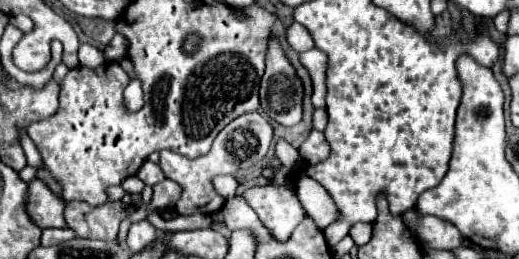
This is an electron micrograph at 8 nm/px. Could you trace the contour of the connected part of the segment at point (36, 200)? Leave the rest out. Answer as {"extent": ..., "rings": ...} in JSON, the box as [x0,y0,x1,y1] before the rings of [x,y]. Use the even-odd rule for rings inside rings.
{"extent":[28,178,68,228],"rings":[[[38,178],[32,180],[28,188],[28,214],[32,222],[40,228],[68,228],[64,220],[66,202]]]}

